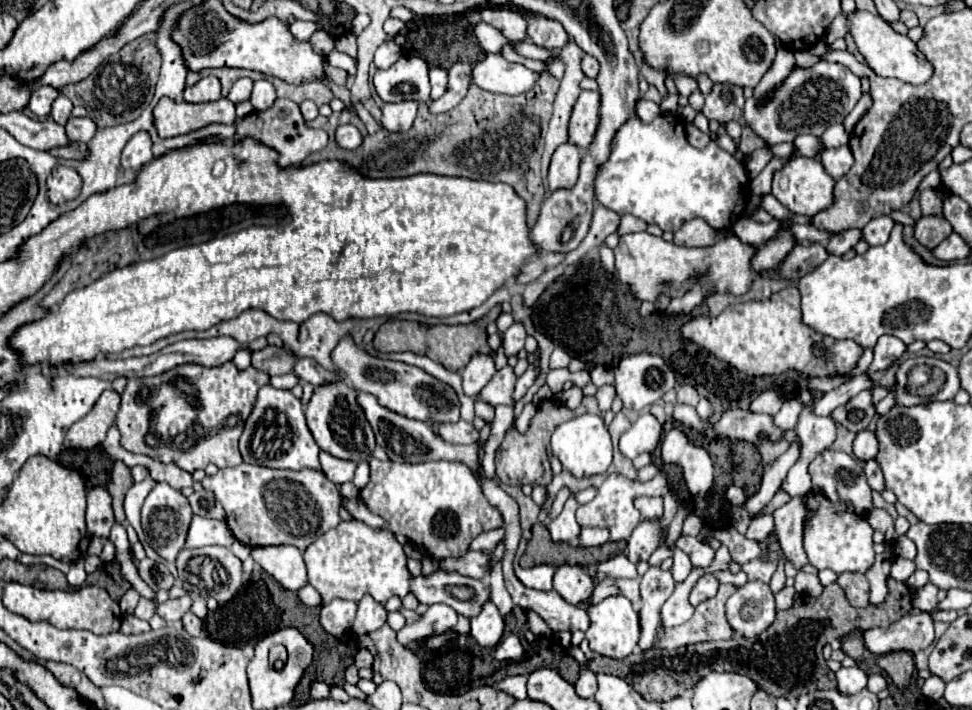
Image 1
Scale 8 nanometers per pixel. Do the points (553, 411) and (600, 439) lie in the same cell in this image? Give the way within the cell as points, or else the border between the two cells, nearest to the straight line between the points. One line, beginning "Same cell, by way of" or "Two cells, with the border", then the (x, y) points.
Two cells, with the border (550, 454), (551, 437), (554, 430), (560, 424), (585, 413), (602, 414)

